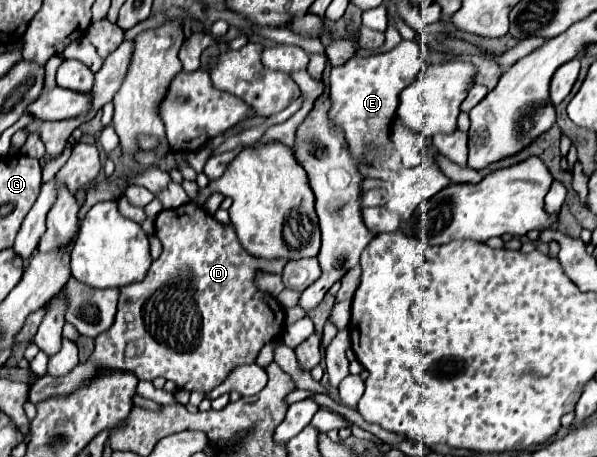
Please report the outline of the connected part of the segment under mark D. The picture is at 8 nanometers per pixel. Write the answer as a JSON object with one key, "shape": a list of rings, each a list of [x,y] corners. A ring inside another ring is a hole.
{"shape":[[[192,202],[176,210],[162,210],[156,218],[156,236],[160,238],[164,248],[160,258],[152,262],[144,282],[120,288],[116,320],[106,332],[96,338],[96,348],[88,362],[76,366],[62,378],[38,378],[38,382],[34,382],[30,388],[32,404],[50,396],[70,394],[70,390],[74,390],[80,380],[94,376],[98,368],[130,370],[138,376],[138,380],[154,380],[162,376],[166,380],[174,380],[178,388],[208,394],[222,384],[222,380],[234,366],[256,362],[260,348],[282,334],[284,308],[278,306],[278,300],[274,296],[254,286],[254,272],[266,270],[282,274],[288,262],[286,258],[252,258],[252,254],[248,254],[244,246],[240,246],[240,240],[236,238],[232,226],[222,226],[214,216]]]}

